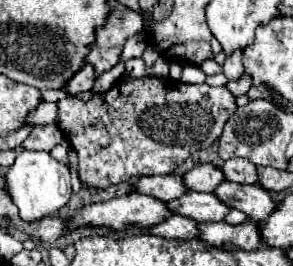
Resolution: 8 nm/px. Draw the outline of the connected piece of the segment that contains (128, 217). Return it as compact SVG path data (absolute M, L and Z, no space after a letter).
M132 192L126 196L112 198L108 202L98 202L90 204L82 210L78 210L70 222L68 228L78 228L78 226L108 226L114 230L126 230L128 226L138 226L138 228L150 228L166 218L172 216L172 210L168 208L166 202Z

